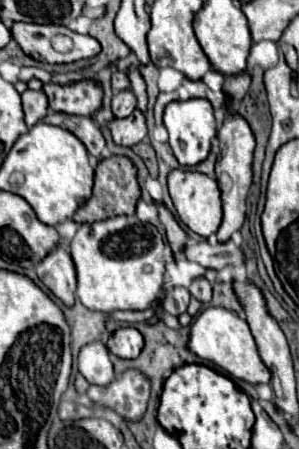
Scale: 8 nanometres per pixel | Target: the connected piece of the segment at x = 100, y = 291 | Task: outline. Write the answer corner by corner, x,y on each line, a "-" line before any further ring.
120,215
96,223
80,225
72,239
70,255
76,267
78,299
92,311
110,313
116,309
146,311
158,299
164,283
164,263
160,259
164,239
160,231
136,219
136,215

